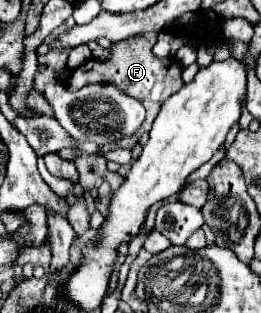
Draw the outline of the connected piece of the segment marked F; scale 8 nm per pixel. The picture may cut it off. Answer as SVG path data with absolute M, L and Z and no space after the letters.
M137 34L133 38L127 38L127 40L121 40L117 44L113 44L111 48L111 58L107 62L99 62L99 60L89 60L85 62L83 66L79 66L77 70L71 72L71 76L67 78L67 84L69 84L69 90L79 90L87 84L97 84L97 82L111 82L113 86L117 86L121 92L137 98L139 102L143 102L145 110L147 110L147 118L143 122L143 126L137 130L137 134L129 136L129 138L121 138L117 142L119 148L127 148L131 150L139 136L143 132L149 132L151 130L151 124L153 120L157 118L159 114L159 108L161 104L171 96L175 94L181 86L183 86L183 80L181 80L181 66L175 58L157 58L153 54L153 46L157 42L157 34Z

